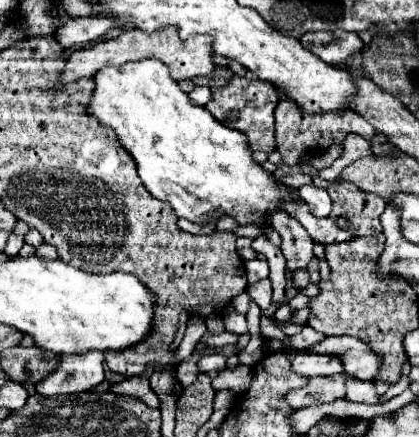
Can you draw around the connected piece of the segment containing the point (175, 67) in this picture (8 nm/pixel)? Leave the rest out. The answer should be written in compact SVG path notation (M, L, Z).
M161 27L159 31L153 33L145 33L139 29L133 31L125 31L123 35L109 39L109 41L101 41L93 47L87 49L75 49L69 55L67 67L61 73L61 81L69 83L81 77L93 77L99 69L103 69L105 65L121 65L127 61L135 61L135 59L143 59L143 57L155 57L159 61L163 61L171 71L185 71L185 79L191 79L195 75L209 75L213 71L213 61L211 61L211 39L205 35L199 37L189 37L187 41L181 41L175 27Z

